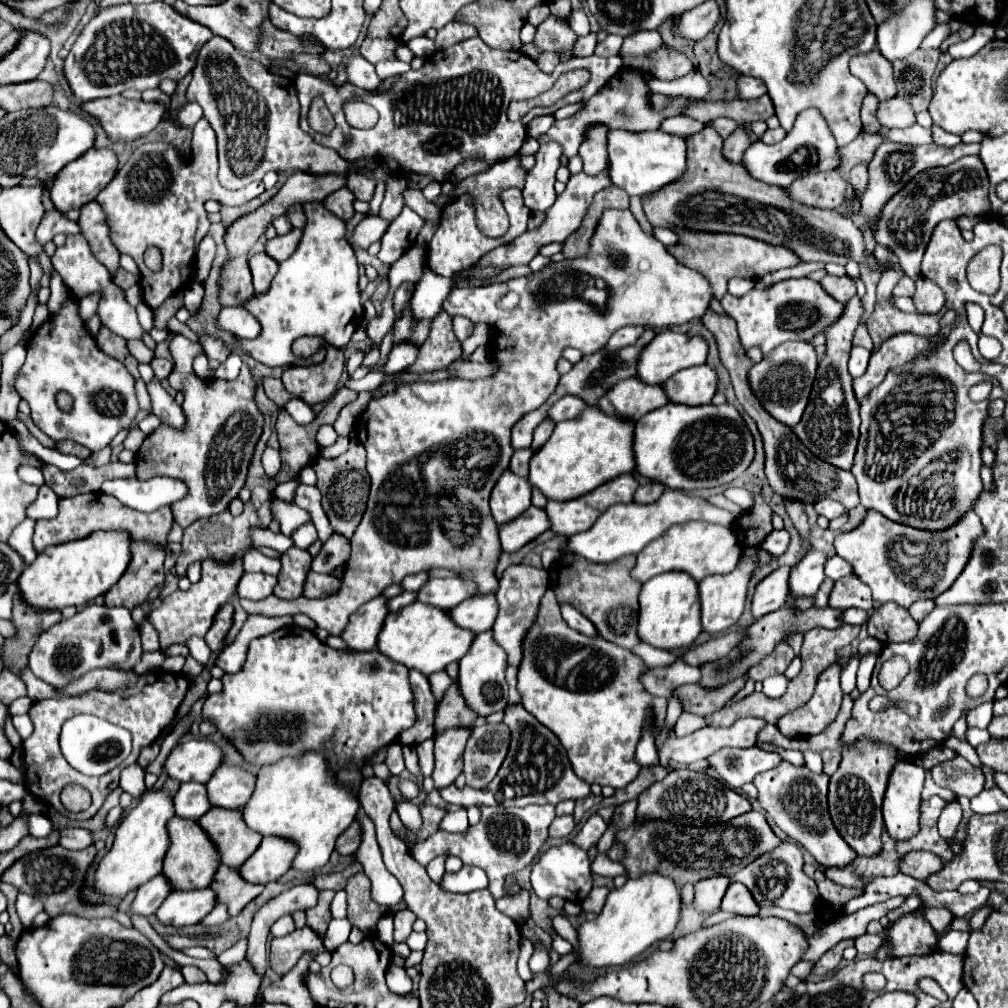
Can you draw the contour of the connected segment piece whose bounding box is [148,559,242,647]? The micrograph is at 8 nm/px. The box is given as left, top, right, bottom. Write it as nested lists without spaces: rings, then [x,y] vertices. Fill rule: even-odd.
[[[236,559],[232,567],[216,567],[216,563],[202,563],[202,579],[196,585],[192,585],[188,591],[170,593],[168,597],[162,599],[162,605],[148,615],[148,619],[160,633],[160,645],[168,647],[172,643],[186,643],[188,635],[204,637],[220,605],[230,601],[240,575],[242,575],[240,559]]]

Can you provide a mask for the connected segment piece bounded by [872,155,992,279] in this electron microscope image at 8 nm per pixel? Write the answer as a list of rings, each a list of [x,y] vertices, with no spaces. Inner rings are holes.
[[[962,157],[946,167],[934,167],[918,173],[910,179],[880,211],[878,221],[872,225],[872,233],[876,235],[876,243],[888,247],[896,257],[900,267],[904,267],[904,275],[918,279],[920,263],[928,245],[928,239],[934,227],[942,219],[958,219],[962,215],[988,217],[990,209],[990,181],[986,167],[980,157]]]

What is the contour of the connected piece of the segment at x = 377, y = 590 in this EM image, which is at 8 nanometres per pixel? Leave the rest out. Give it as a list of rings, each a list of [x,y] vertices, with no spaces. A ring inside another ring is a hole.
[[[608,209],[604,211],[596,235],[592,237],[592,247],[586,257],[580,259],[564,259],[560,263],[550,263],[538,273],[532,273],[528,277],[510,279],[508,283],[492,283],[492,285],[480,285],[480,287],[454,287],[452,295],[448,297],[448,303],[444,303],[444,311],[450,316],[464,316],[472,322],[486,323],[496,329],[496,345],[508,345],[502,349],[494,349],[494,361],[500,365],[500,371],[488,379],[476,379],[476,381],[464,381],[464,379],[452,379],[452,381],[440,381],[440,383],[412,383],[398,387],[392,395],[372,399],[364,415],[358,417],[356,429],[358,439],[368,449],[368,473],[372,479],[370,487],[370,499],[368,509],[350,539],[352,553],[346,561],[346,571],[340,589],[324,599],[294,599],[294,601],[282,601],[270,595],[268,599],[260,601],[248,601],[240,599],[240,605],[248,615],[298,615],[304,613],[320,629],[326,629],[330,635],[342,635],[342,631],[348,625],[348,617],[366,601],[380,595],[388,585],[402,583],[406,575],[414,575],[420,571],[444,567],[454,569],[464,579],[472,579],[478,585],[478,593],[496,591],[498,579],[494,575],[494,567],[500,557],[500,541],[498,541],[498,527],[492,523],[492,515],[488,511],[488,499],[490,491],[500,479],[500,475],[508,469],[510,457],[512,457],[512,445],[510,445],[510,431],[512,425],[528,411],[540,407],[556,389],[558,385],[558,371],[556,361],[562,355],[564,347],[577,348],[585,355],[591,355],[592,351],[602,349],[608,339],[626,325],[644,325],[652,329],[660,329],[666,325],[680,325],[688,323],[690,319],[700,319],[710,309],[710,301],[714,299],[714,291],[698,271],[688,269],[680,265],[666,247],[654,239],[652,235],[644,233],[634,215],[624,209]],[[590,285],[598,285],[600,291],[606,291],[606,305],[596,307],[586,297],[586,291]],[[470,437],[470,445],[460,445],[460,439]],[[452,445],[458,445],[458,463],[452,465],[448,449]],[[406,465],[412,465],[412,471],[406,469]],[[394,479],[410,479],[410,483],[394,483]],[[440,491],[452,491],[454,497],[464,505],[470,503],[478,509],[478,525],[464,525],[462,533],[456,537],[448,535],[442,523],[438,521],[438,505],[436,497]]]

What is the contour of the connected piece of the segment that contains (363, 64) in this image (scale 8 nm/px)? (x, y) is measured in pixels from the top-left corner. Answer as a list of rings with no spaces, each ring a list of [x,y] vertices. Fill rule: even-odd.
[[[354,55],[346,59],[346,69],[348,69],[348,77],[350,83],[354,83],[356,87],[364,89],[364,91],[378,91],[382,81],[374,71],[374,65],[368,63],[362,55]]]

